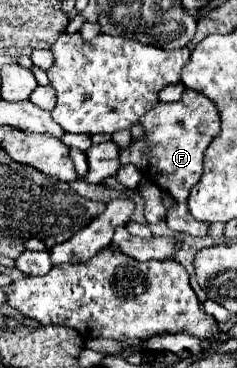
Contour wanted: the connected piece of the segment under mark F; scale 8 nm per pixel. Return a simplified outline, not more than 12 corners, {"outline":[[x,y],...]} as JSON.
{"outline":[[185,90],[143,116],[147,136],[121,150],[167,190],[173,232],[207,235],[187,206],[199,182],[215,104]]}

